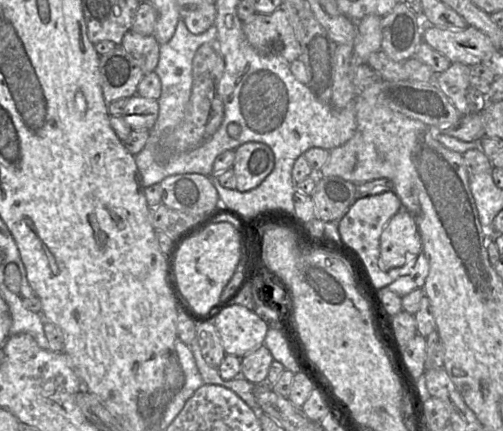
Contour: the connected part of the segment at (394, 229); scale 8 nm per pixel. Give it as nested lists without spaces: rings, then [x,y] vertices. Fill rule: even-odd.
[[[406,209],[396,213],[380,236],[380,255],[385,268],[395,268],[423,253],[418,226]]]

